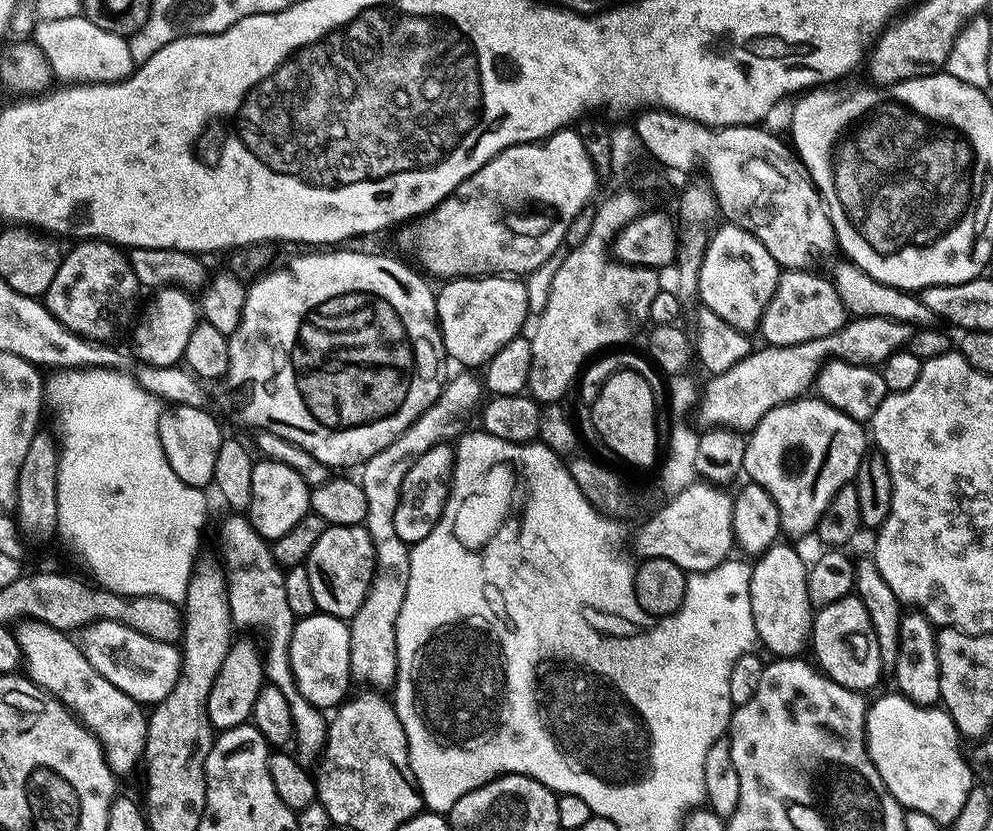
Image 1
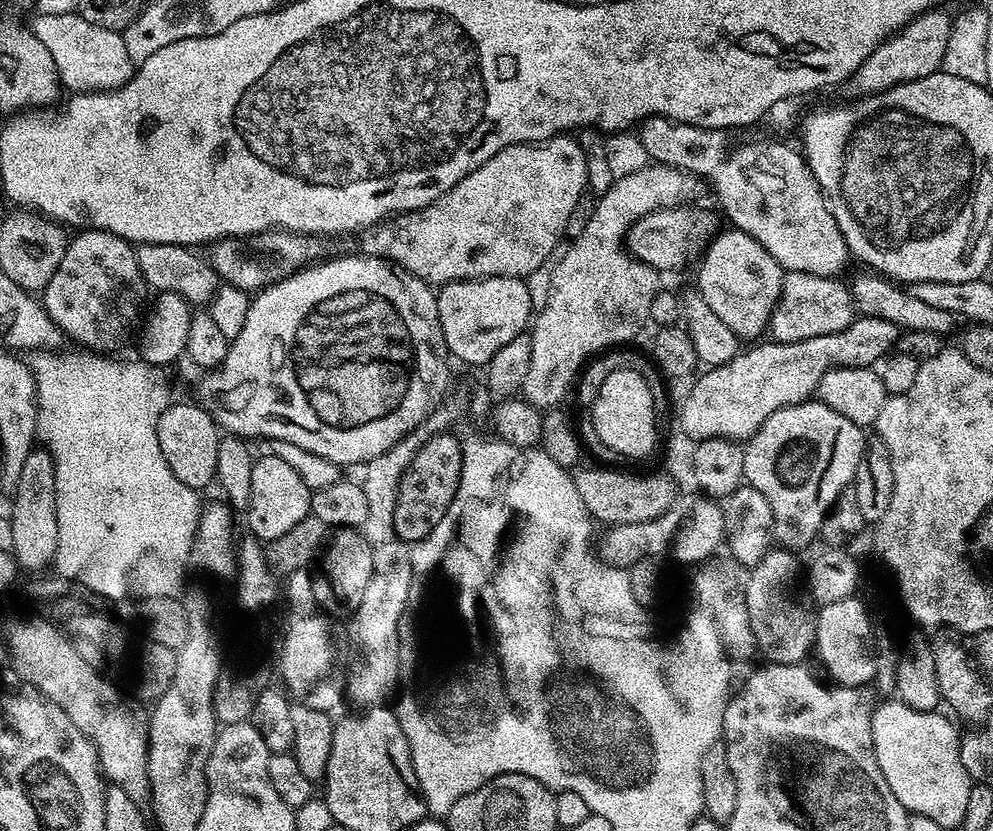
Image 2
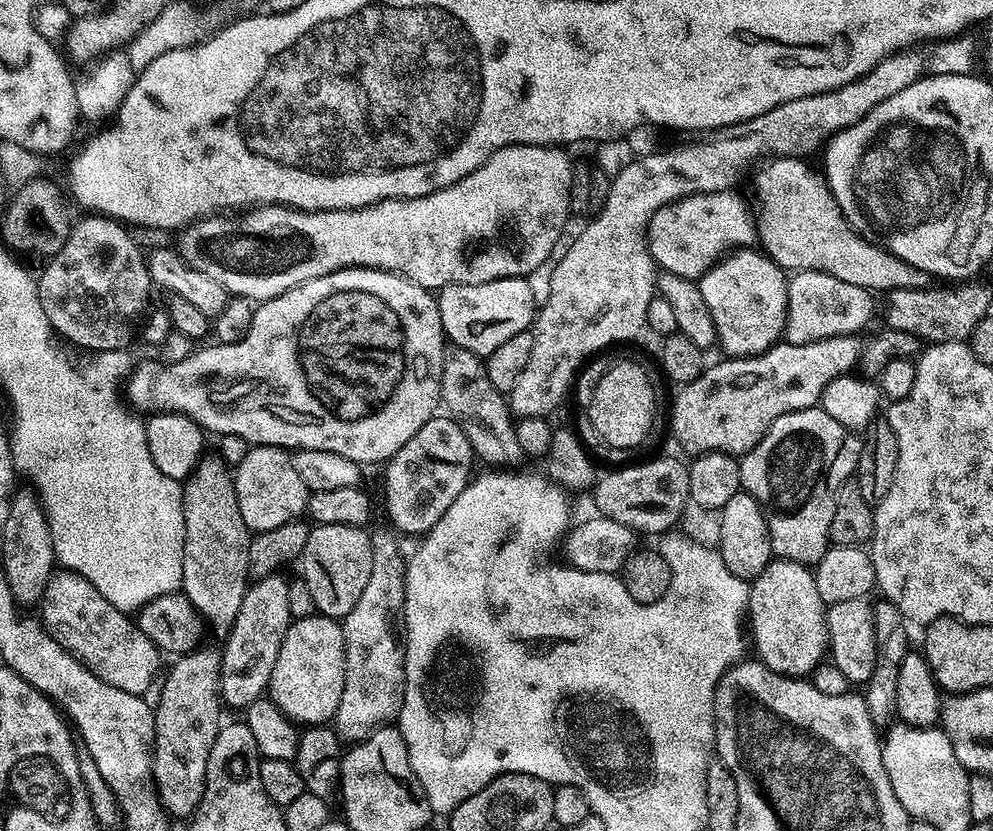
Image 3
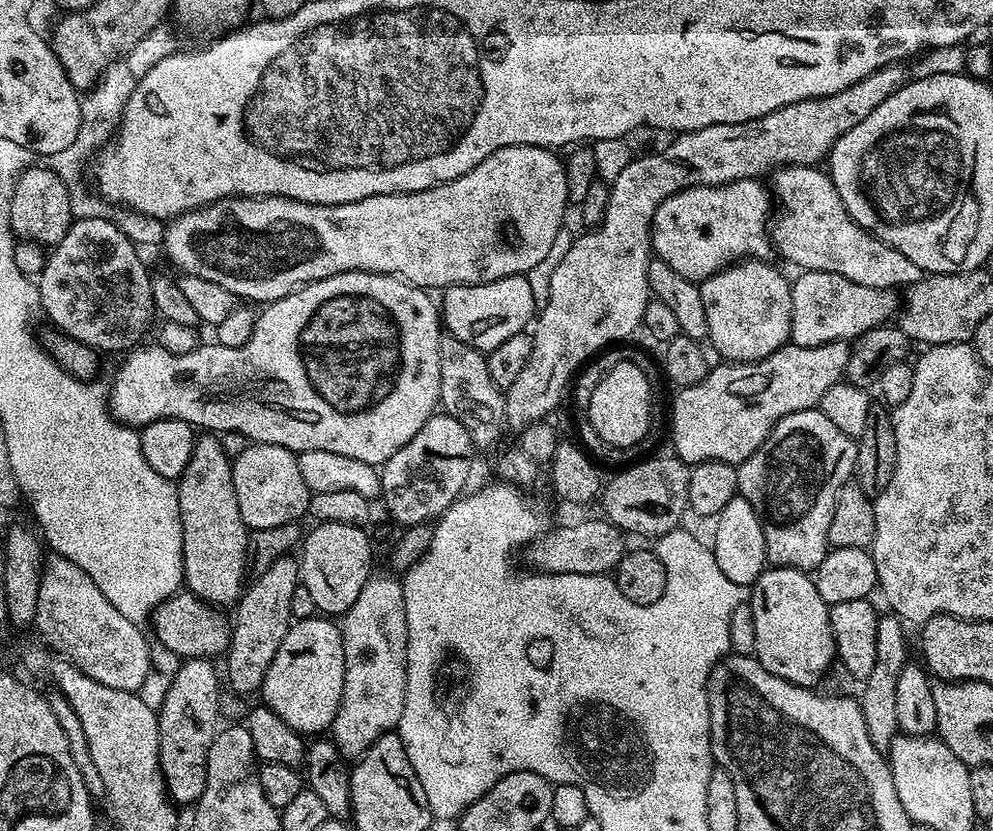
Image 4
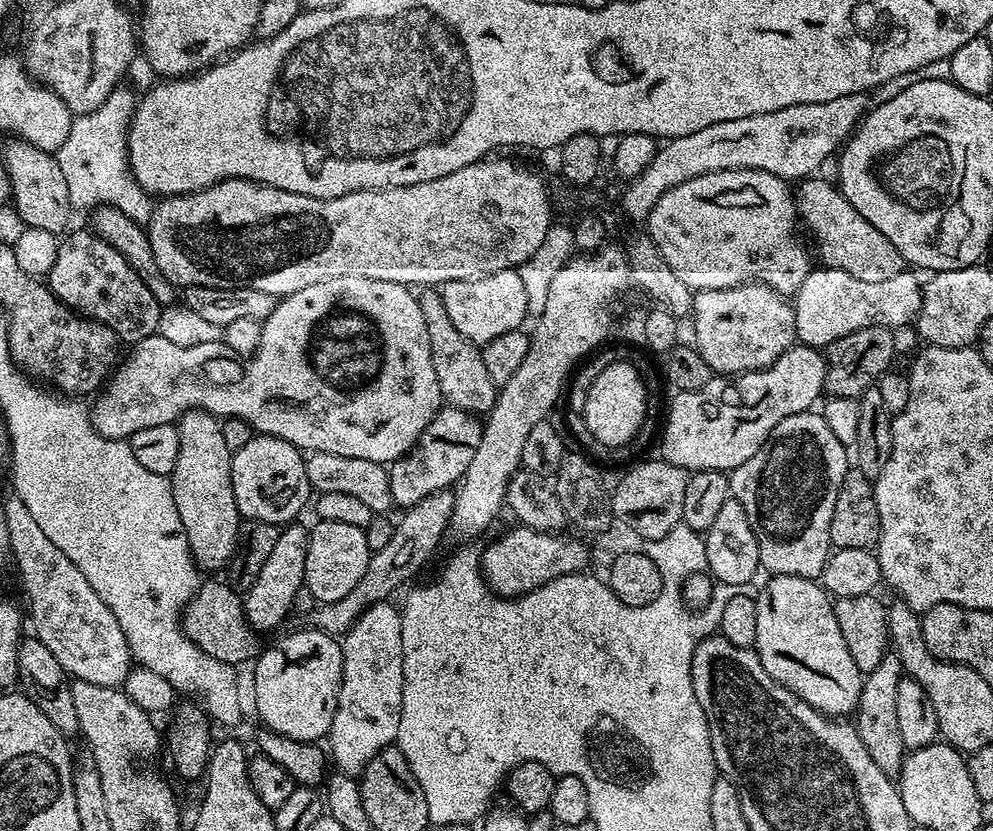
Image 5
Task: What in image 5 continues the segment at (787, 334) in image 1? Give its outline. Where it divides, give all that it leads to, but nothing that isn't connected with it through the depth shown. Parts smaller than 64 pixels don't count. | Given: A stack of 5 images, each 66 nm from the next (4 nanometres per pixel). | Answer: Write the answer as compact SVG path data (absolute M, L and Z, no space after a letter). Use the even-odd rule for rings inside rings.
M823 266L817 268L817 272L816 269L809 271L806 282L802 282L802 286L794 297L796 335L801 345L824 350L835 340L850 334L854 330L862 330L863 328L899 330L903 324L911 325L920 313L926 288L923 283L920 285L919 278L915 276L915 274L917 275L915 271L903 270L882 282L862 282L862 278L854 278L837 268L825 268Z

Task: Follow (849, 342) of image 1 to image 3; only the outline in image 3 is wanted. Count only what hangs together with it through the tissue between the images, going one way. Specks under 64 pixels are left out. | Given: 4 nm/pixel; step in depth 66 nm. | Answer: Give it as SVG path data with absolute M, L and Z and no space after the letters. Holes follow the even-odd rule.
M859 335L835 336L818 342L790 344L777 342L757 356L738 356L724 358L721 364L705 367L704 372L694 378L694 382L683 385L672 404L671 435L676 436L683 451L690 454L702 452L728 452L734 457L741 457L750 451L770 430L770 426L782 414L794 410L806 410L819 405L822 390L834 382L834 378L849 375L859 365L864 354L865 341Z

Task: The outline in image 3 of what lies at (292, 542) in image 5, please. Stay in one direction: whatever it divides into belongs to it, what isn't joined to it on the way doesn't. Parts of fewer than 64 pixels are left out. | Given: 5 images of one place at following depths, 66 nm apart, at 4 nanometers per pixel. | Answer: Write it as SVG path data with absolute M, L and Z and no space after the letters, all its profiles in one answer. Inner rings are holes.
M283 575L261 576L249 583L248 593L242 598L238 618L223 637L224 648L220 652L220 699L225 705L247 710L255 700L268 692L268 683L274 674L274 662L278 662L278 650L282 650L282 638L292 624L286 590L288 580Z

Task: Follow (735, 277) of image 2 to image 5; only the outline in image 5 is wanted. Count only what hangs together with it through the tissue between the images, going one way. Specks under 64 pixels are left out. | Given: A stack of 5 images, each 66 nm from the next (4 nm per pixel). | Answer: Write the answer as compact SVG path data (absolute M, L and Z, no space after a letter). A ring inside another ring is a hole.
M740 284L726 290L696 292L692 297L692 312L692 328L696 331L694 347L700 351L702 358L706 358L706 362L716 374L758 372L762 368L768 368L777 364L798 340L795 307L765 284Z

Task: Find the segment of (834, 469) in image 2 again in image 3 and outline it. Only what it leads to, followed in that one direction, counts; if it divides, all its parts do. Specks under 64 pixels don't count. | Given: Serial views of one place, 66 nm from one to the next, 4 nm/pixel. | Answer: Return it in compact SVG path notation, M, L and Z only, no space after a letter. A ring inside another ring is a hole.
M817 406L782 414L782 418L775 420L770 430L766 430L758 446L739 457L741 489L751 494L764 510L764 516L768 520L773 557L805 566L820 563L830 547L828 531L830 518L834 518L838 486L853 479L856 464L860 461L861 447L862 440L857 433L838 426L838 422L830 418L830 414L826 414Z

